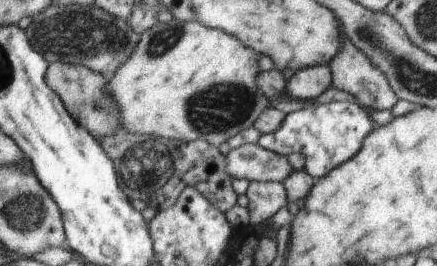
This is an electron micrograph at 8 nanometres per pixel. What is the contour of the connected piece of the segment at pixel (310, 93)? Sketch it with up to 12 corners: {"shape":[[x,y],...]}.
{"shape":[[327,65],[295,73],[285,96],[312,100],[332,85]]}

